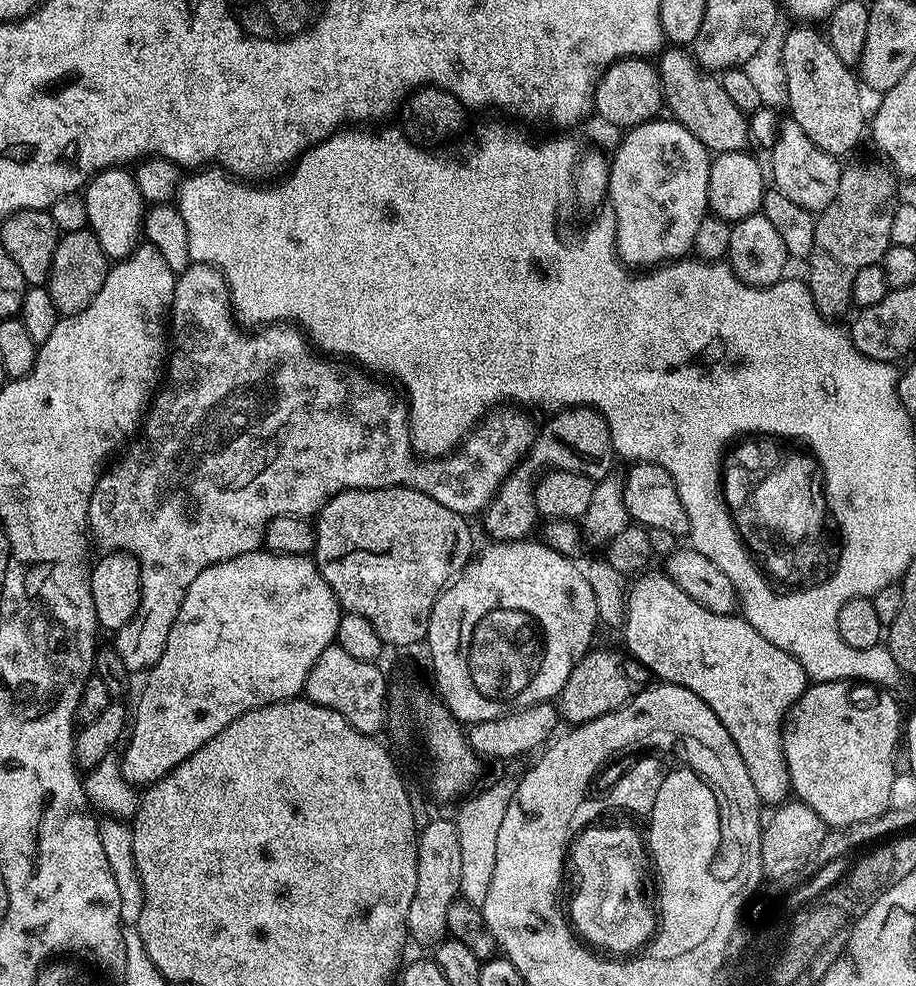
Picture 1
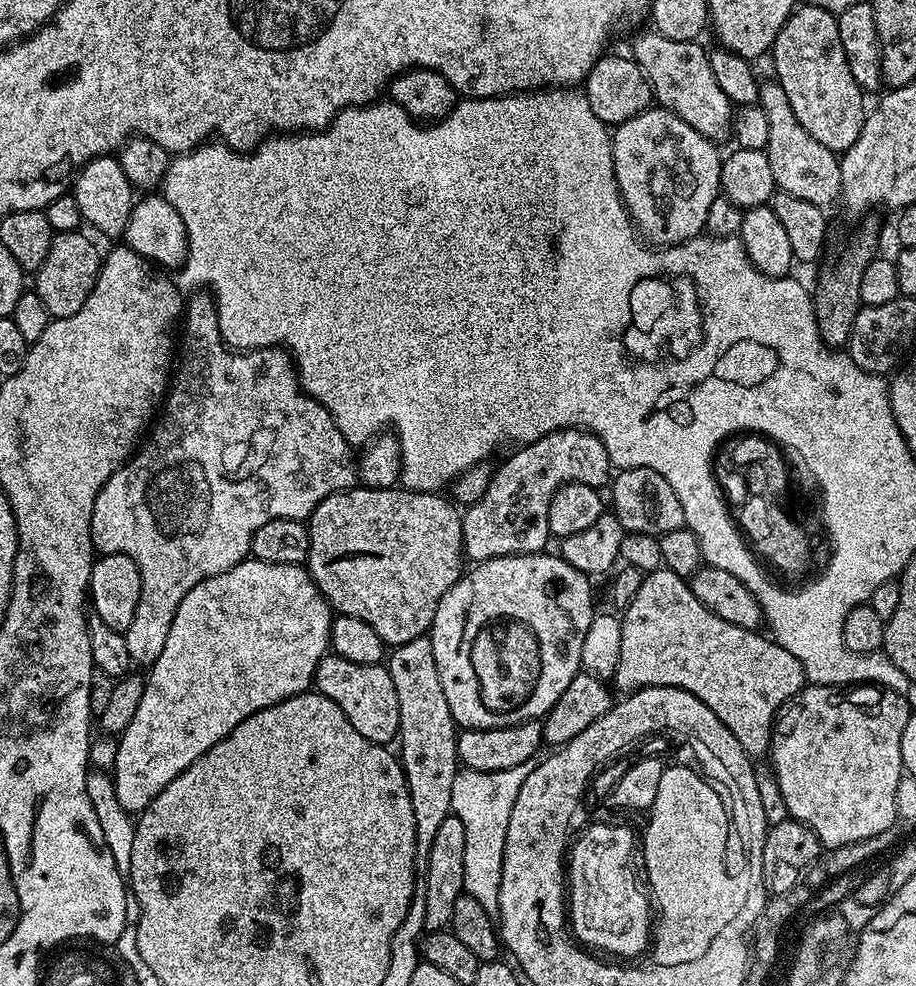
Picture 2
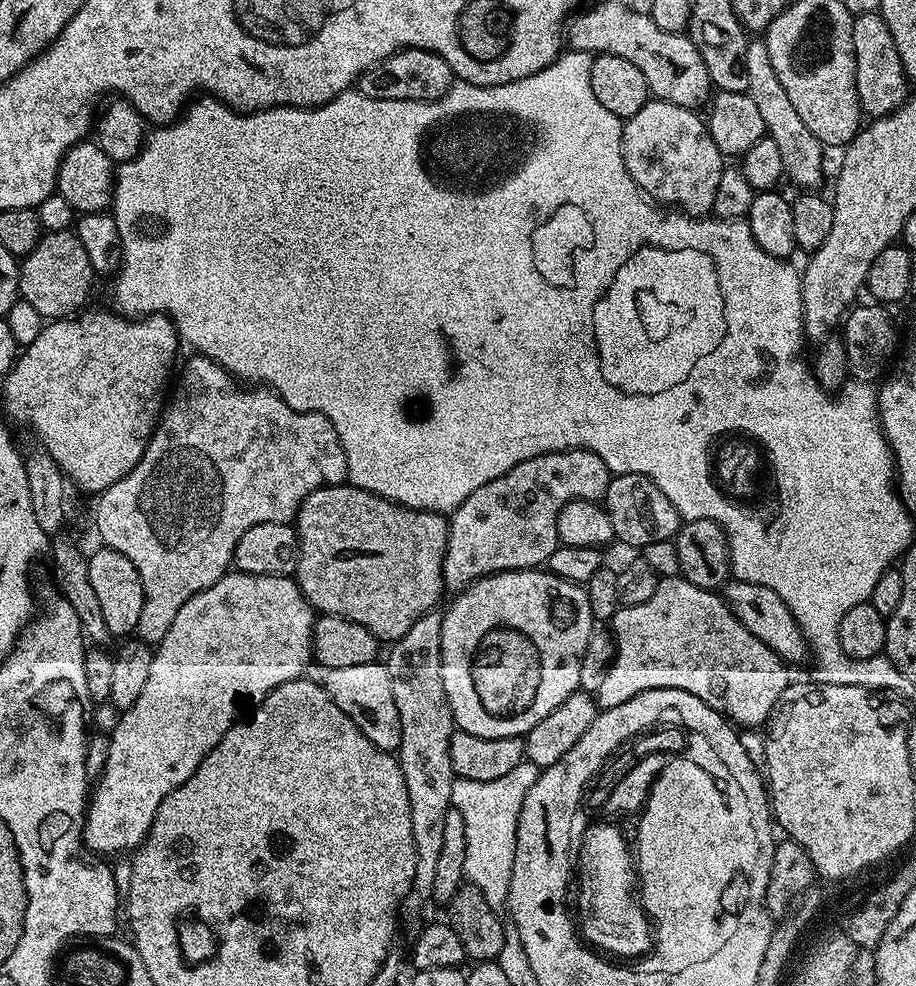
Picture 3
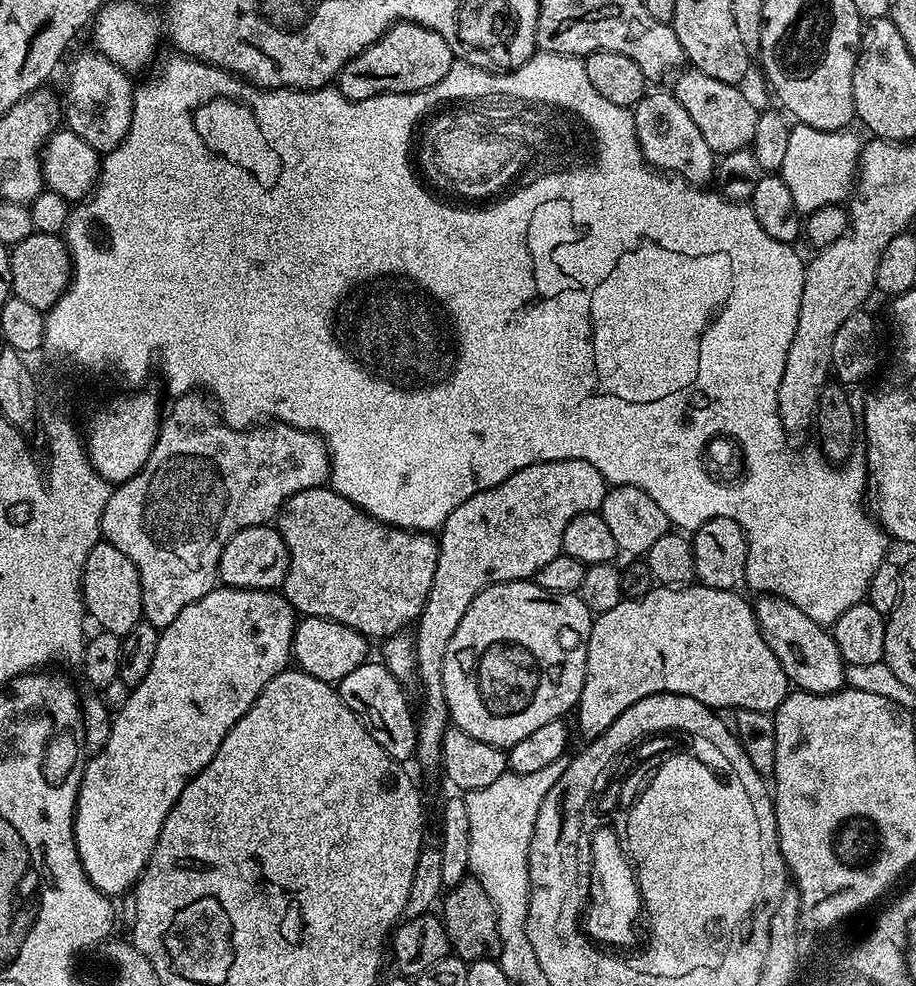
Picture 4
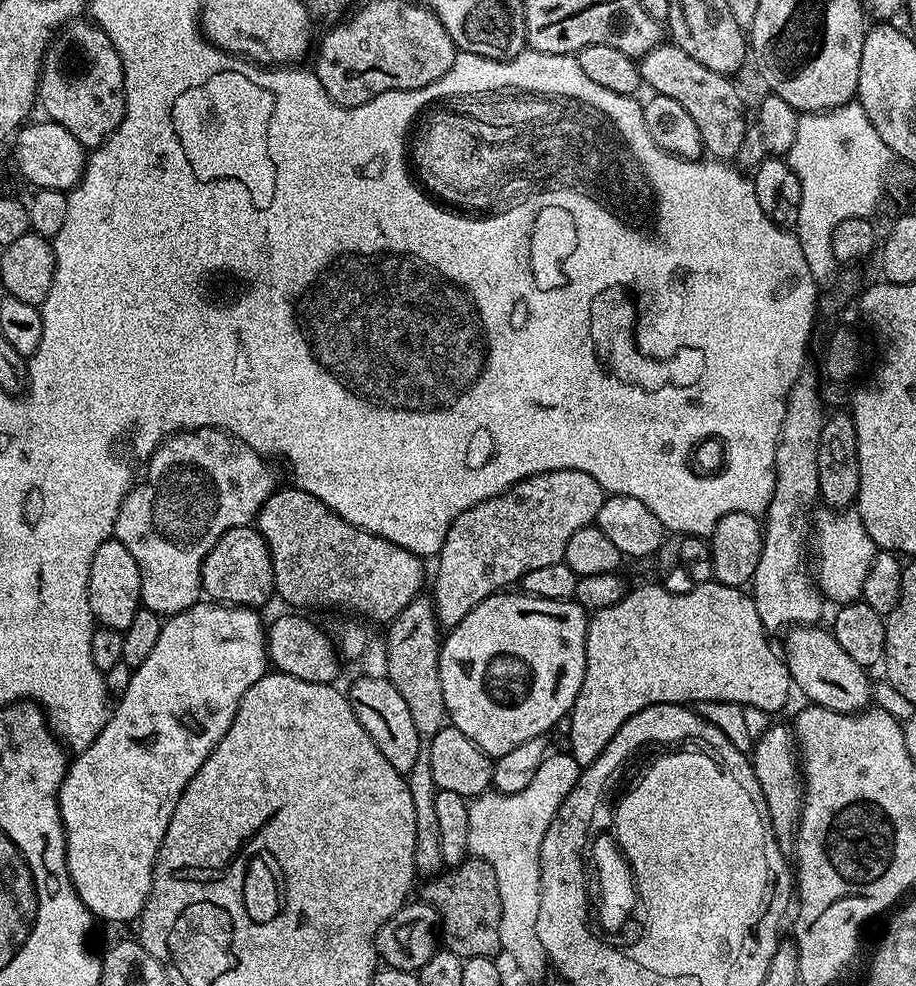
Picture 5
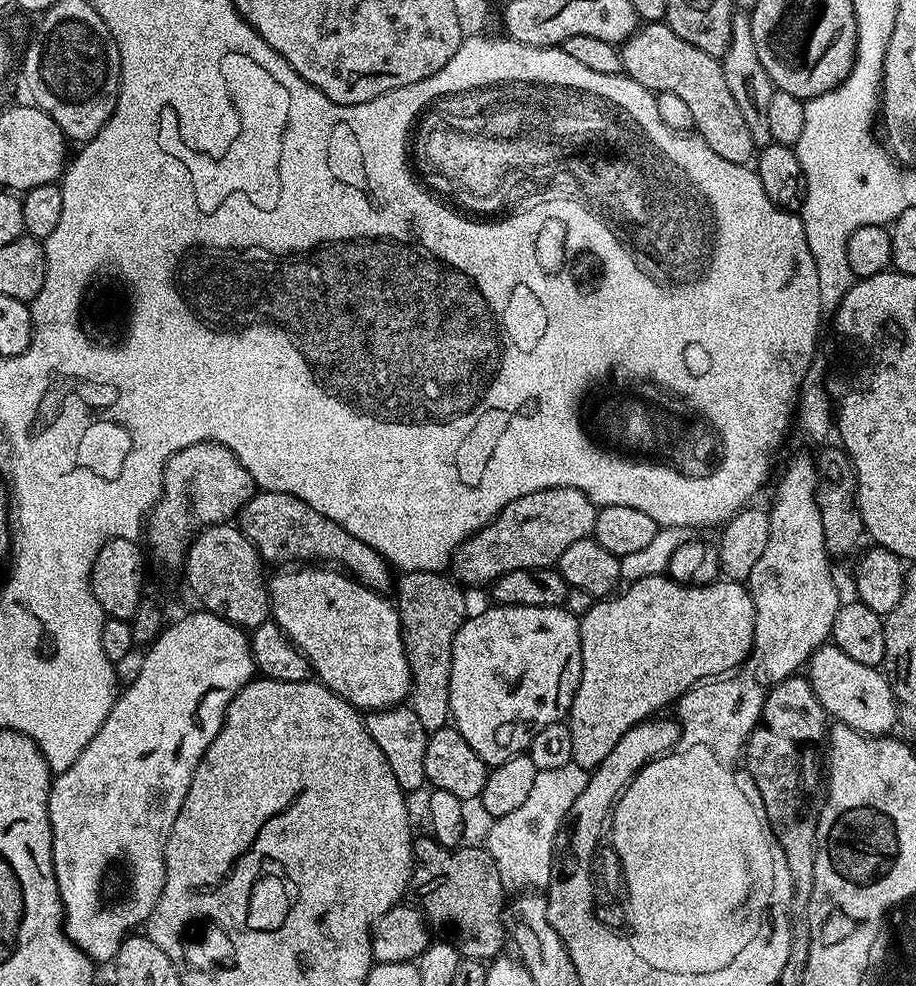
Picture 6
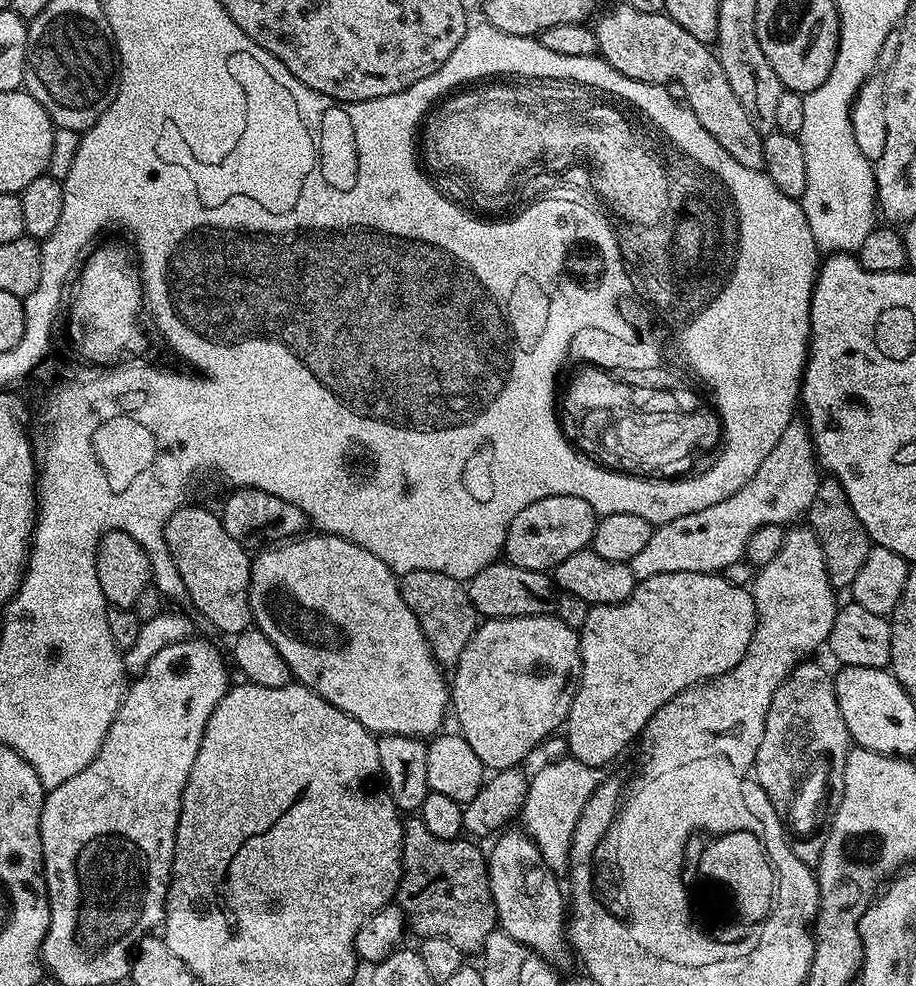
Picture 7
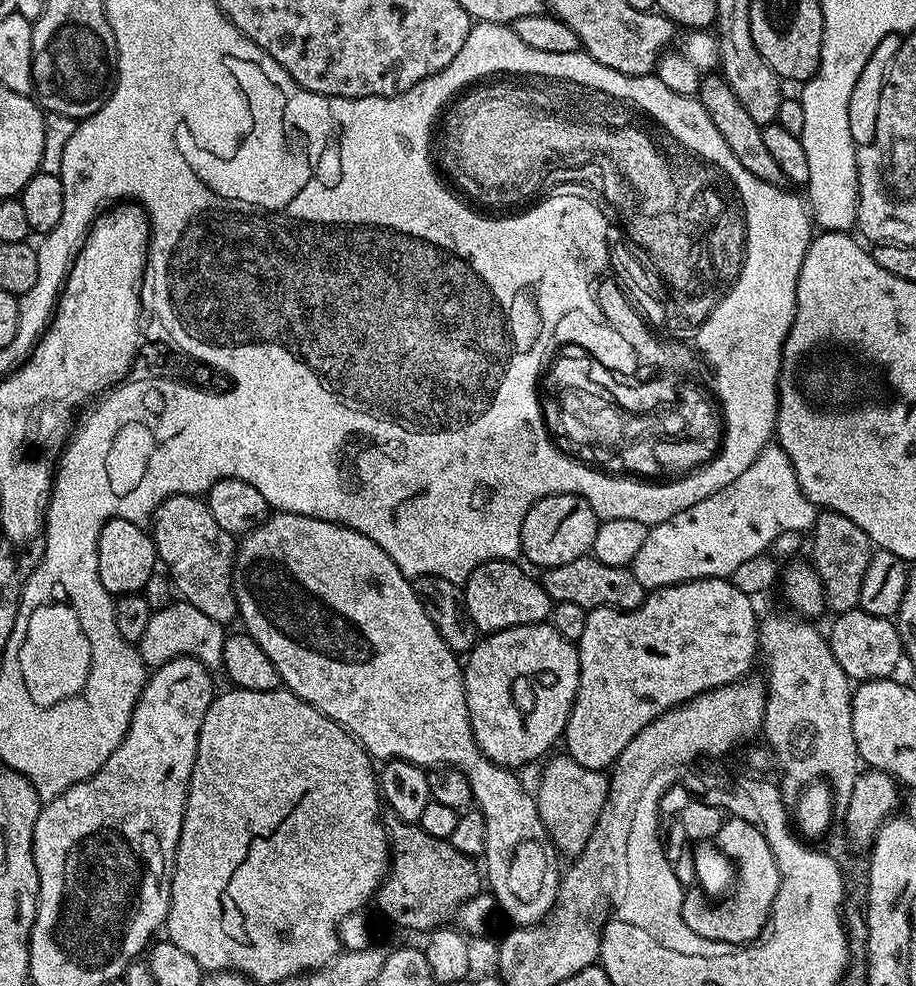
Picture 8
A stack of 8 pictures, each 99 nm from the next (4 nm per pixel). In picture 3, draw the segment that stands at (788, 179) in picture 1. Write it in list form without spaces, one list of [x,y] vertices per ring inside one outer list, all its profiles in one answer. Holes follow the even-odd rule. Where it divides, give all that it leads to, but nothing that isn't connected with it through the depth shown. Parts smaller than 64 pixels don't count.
[[[752,38],[748,41],[746,82],[748,83],[748,96],[754,98],[758,111],[762,113],[767,139],[773,140],[778,146],[778,154],[782,156],[784,176],[792,179],[800,190],[819,189],[816,187],[824,180],[825,145],[821,144],[818,138],[814,138],[810,130],[806,130],[806,122],[802,122],[798,110],[794,110],[782,82],[778,82],[778,74],[774,74],[774,66],[770,66],[768,45],[763,39]]]

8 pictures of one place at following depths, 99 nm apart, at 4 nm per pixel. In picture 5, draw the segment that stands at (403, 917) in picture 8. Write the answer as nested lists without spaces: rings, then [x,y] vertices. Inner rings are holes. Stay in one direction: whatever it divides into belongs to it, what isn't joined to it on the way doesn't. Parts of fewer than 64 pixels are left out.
[[[469,858],[457,868],[444,870],[441,876],[434,877],[425,886],[422,900],[440,916],[438,932],[447,951],[458,954],[464,960],[483,956],[495,957],[501,951],[498,922],[502,922],[502,898],[498,898],[498,882],[494,878],[494,870],[490,870],[490,866],[484,860]]]

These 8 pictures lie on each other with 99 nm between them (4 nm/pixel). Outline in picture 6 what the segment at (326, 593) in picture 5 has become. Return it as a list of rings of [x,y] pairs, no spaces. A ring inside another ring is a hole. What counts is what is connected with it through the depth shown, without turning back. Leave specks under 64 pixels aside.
[[[257,491],[240,509],[238,527],[260,551],[260,559],[269,565],[292,566],[297,562],[331,562],[351,574],[361,584],[373,588],[375,592],[384,594],[393,587],[394,572],[382,554],[366,546],[366,542],[354,538],[354,534],[338,526],[338,522],[330,522],[330,518],[318,514],[314,506],[306,506],[302,498],[294,498],[294,494]]]

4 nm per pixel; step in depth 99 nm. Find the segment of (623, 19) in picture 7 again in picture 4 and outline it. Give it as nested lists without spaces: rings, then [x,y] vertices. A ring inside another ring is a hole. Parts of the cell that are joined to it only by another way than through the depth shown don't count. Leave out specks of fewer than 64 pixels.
[[[689,67],[687,71],[679,73],[681,76],[677,78],[676,85],[670,88],[670,92],[693,118],[694,126],[698,126],[702,138],[706,138],[706,146],[710,146],[717,157],[749,147],[754,138],[754,129],[758,126],[760,112],[748,101],[743,87],[718,82],[718,78],[710,78],[710,74],[702,74],[694,67]]]

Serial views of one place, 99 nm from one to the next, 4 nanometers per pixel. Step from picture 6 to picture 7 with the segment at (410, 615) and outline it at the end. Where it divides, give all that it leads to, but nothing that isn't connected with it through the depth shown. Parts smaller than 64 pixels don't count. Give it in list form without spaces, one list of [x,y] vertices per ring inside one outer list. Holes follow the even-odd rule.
[[[434,570],[406,572],[399,577],[399,581],[402,598],[406,606],[410,606],[414,618],[418,618],[418,626],[422,626],[422,634],[433,658],[441,669],[455,669],[462,658],[462,650],[466,650],[478,627],[478,613],[470,602],[467,587],[461,581]]]

